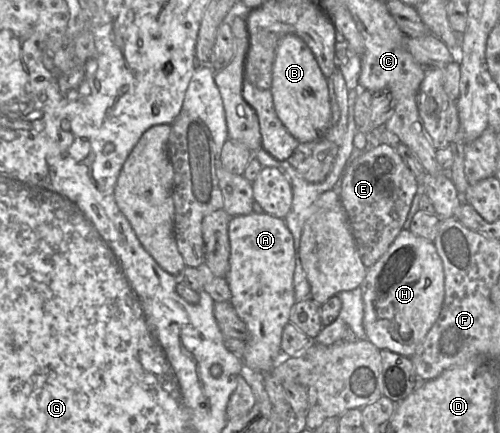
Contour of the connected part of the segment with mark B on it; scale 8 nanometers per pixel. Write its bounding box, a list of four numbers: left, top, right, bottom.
[270,34,331,143]

